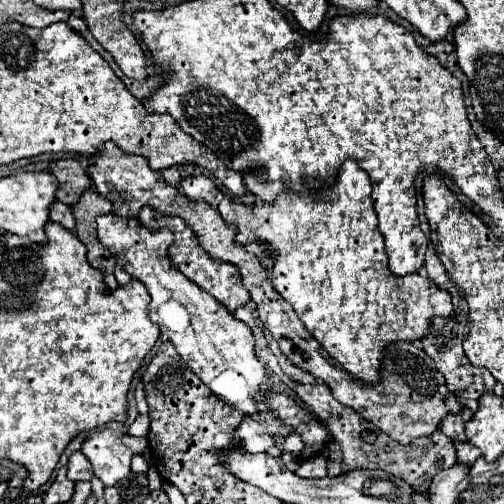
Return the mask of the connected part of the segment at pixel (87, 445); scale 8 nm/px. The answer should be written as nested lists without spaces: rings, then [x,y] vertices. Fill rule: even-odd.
[[[107,428],[87,436],[81,452],[91,462],[95,476],[105,486],[113,486],[119,480],[127,478],[131,472],[133,454],[143,454],[145,446],[145,438],[135,438],[127,432]]]

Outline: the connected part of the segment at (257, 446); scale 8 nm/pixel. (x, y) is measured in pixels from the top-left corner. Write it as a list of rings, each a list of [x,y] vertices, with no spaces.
[[[245,416],[243,422],[239,424],[239,430],[235,430],[235,444],[241,446],[245,452],[257,454],[257,452],[265,452],[269,446],[275,444],[275,440],[267,434],[267,430],[263,428],[261,422],[257,422],[251,416]]]

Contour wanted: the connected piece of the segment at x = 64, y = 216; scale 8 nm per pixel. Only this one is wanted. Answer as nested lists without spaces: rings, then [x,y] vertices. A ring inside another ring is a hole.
[[[55,200],[55,204],[51,206],[49,210],[49,218],[53,222],[59,222],[63,224],[67,230],[75,230],[75,218],[73,218],[73,212],[71,212],[71,206]]]

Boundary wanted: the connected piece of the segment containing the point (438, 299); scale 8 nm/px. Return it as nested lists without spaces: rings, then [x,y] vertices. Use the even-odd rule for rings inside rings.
[[[355,158],[343,162],[335,182],[323,186],[319,198],[313,194],[283,194],[283,198],[275,198],[273,204],[247,206],[225,196],[215,184],[209,184],[207,176],[187,176],[183,178],[181,188],[187,198],[209,202],[221,212],[225,222],[239,226],[235,242],[241,242],[261,260],[269,274],[273,274],[277,292],[295,308],[305,328],[329,352],[329,356],[363,382],[375,384],[379,380],[379,364],[385,346],[399,340],[421,340],[435,316],[449,316],[453,312],[451,294],[437,288],[433,280],[423,278],[421,274],[409,274],[405,278],[395,278],[395,274],[391,274],[383,234],[379,234],[377,214],[371,200],[371,178],[357,166]]]

